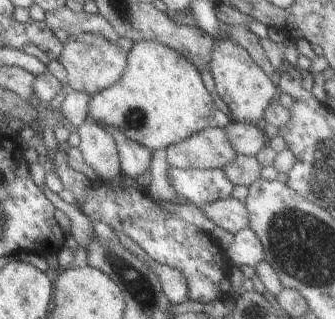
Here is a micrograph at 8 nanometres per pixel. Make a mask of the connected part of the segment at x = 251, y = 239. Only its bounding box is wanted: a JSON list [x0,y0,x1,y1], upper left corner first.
[223,227,263,266]

